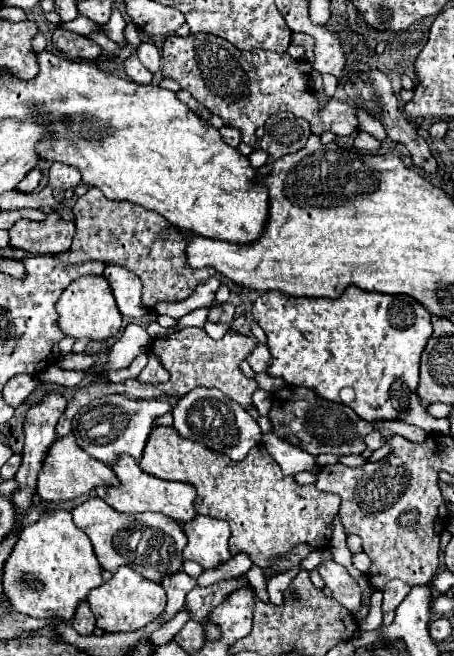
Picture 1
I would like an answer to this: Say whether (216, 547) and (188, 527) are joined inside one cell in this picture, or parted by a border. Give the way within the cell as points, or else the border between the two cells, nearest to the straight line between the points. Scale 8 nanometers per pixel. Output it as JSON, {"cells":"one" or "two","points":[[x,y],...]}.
{"cells":"one","points":[[205,550]]}

